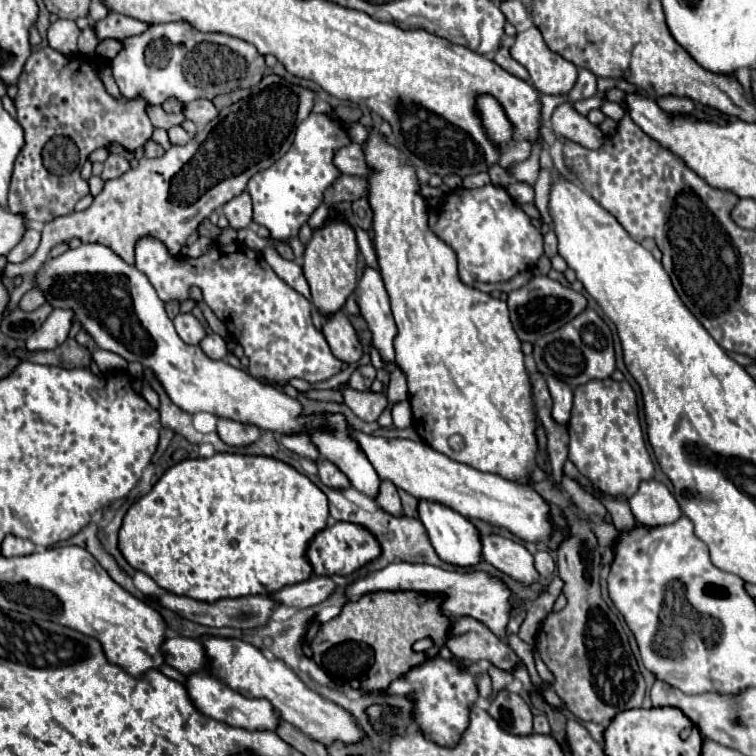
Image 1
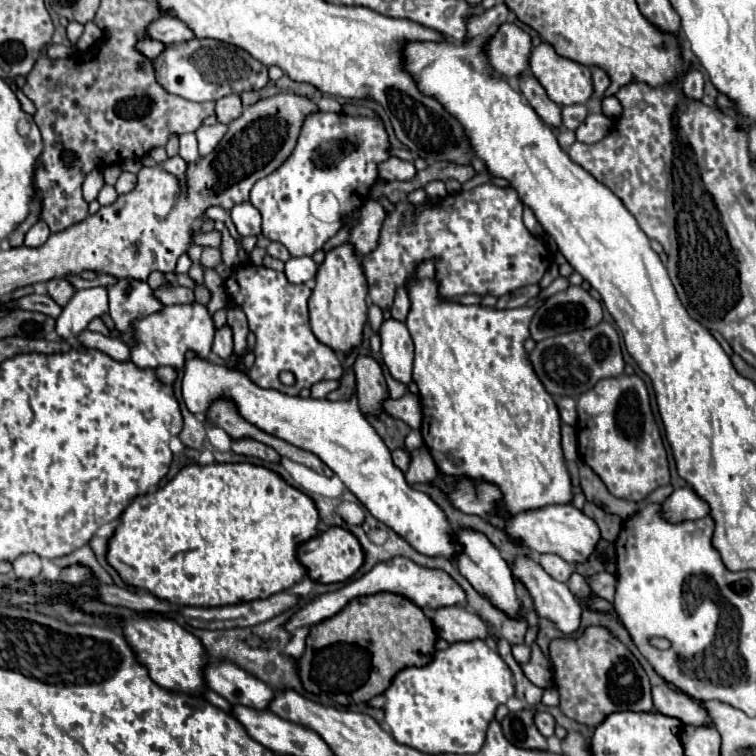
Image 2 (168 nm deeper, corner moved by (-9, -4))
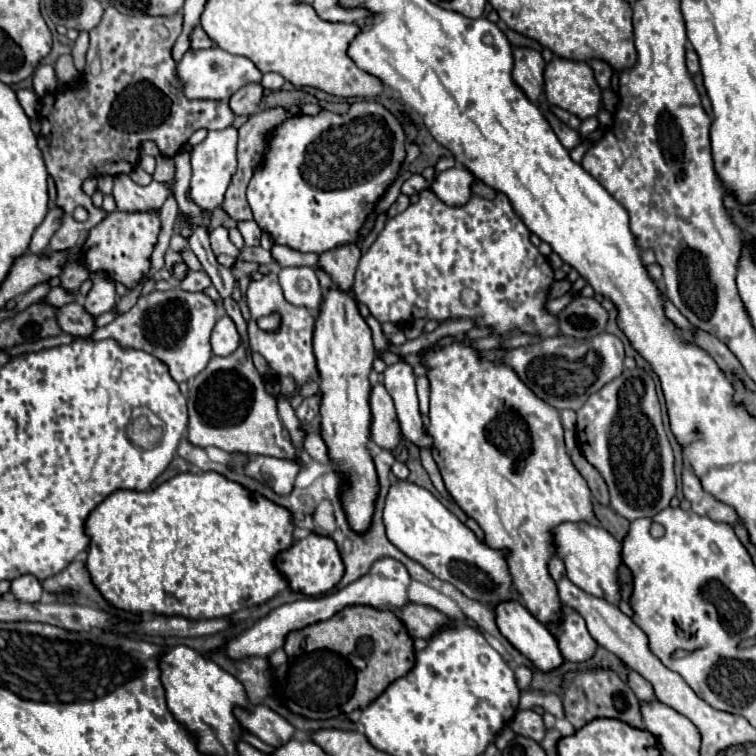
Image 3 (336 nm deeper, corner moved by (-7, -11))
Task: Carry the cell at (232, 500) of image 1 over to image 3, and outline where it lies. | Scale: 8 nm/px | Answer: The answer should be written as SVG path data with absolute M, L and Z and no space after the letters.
M203 472L203 474L177 474L173 478L169 478L167 482L159 484L157 488L145 490L145 492L133 492L133 490L119 490L113 492L107 500L103 500L103 504L99 504L91 516L87 518L87 534L91 538L89 542L89 556L87 556L87 572L91 576L93 586L101 592L101 596L105 598L105 602L113 608L119 608L123 612L133 612L133 614L155 614L155 616L183 616L189 620L209 620L209 618L223 618L223 616L231 616L233 612L239 612L241 608L247 606L257 606L267 602L269 598L273 598L277 592L289 588L293 592L301 592L305 596L321 596L329 590L333 590L337 586L337 582L341 580L345 566L341 562L341 556L335 548L335 542L327 536L319 536L319 534L309 534L307 538L295 540L293 542L293 522L291 522L291 512L273 504L271 500L245 490L243 486L239 486L237 482L231 482L227 478L223 478L217 472Z

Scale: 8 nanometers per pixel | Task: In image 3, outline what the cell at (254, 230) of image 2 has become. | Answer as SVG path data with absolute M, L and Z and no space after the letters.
M247 220L247 222L239 222L239 232L245 238L245 246L259 246L259 238L261 238L261 228L257 226L255 220Z

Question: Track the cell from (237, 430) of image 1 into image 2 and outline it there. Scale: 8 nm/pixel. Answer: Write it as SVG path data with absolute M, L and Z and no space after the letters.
M249 437L233 439L231 449L233 449L235 453L239 453L239 455L257 457L257 459L263 459L263 461L279 461L279 453L277 453L275 449L271 449L269 445L265 445L265 443L261 443L261 441L249 439Z

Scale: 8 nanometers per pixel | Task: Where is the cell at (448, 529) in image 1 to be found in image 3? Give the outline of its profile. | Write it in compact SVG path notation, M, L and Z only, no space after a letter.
M501 602L497 608L495 608L495 614L497 614L497 626L501 630L501 634L511 642L513 648L517 648L525 658L529 658L537 670L541 672L553 672L557 670L565 658L559 650L559 644L555 640L555 636L549 632L549 628L545 624L541 624L539 620L535 620L535 616L531 616L519 602Z

